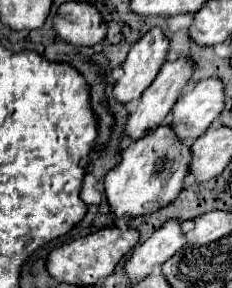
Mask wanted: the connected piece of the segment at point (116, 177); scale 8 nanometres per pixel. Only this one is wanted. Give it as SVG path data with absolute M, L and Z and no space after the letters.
M159 125L143 139L133 141L127 149L123 149L123 161L105 177L105 195L115 217L123 217L125 213L147 215L175 201L189 177L189 163L191 145L179 141L171 125Z

